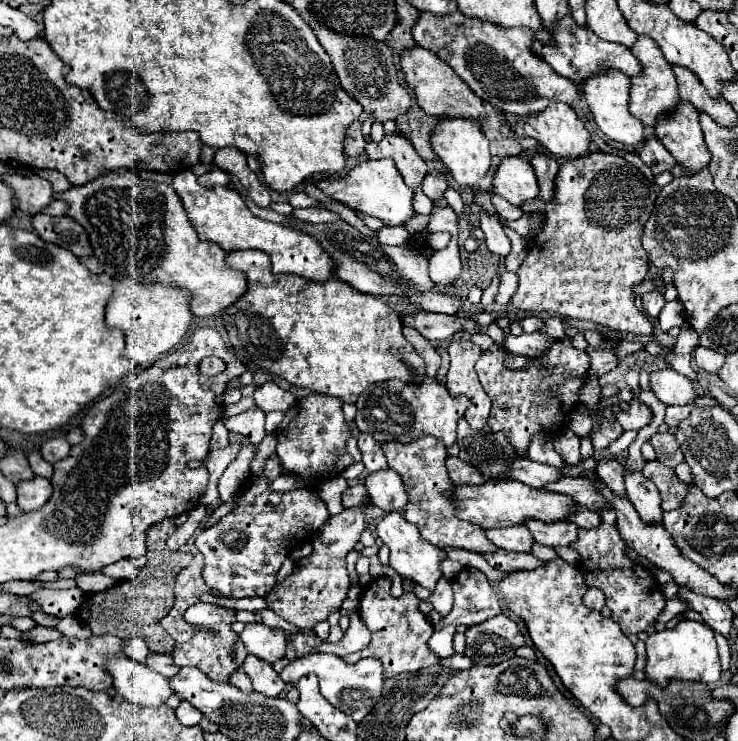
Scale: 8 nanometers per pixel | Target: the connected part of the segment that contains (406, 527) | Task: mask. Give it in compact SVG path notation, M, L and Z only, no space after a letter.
M388 512L376 526L378 536L382 538L382 542L390 548L390 568L394 568L400 576L414 580L416 584L434 590L436 580L442 576L440 570L440 562L446 558L446 552L442 548L434 548L434 544L430 544L428 540L422 538L422 534L418 532L418 526L410 524L402 512Z

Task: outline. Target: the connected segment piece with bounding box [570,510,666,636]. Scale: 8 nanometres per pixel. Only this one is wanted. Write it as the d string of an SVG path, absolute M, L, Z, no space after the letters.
M598 510L602 524L592 530L578 530L578 540L570 544L580 554L578 568L584 576L586 586L600 588L606 596L606 606L612 610L614 622L622 628L626 636L644 632L654 624L656 616L662 612L666 600L660 592L656 578L636 560L626 556L626 544L616 530L616 516L612 510Z

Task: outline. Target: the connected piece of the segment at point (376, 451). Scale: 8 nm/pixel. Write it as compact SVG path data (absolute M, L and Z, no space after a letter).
M362 432L358 436L358 448L362 452L362 462L364 462L364 466L366 466L368 472L376 472L376 470L388 468L386 456L382 452L382 446L372 438L372 434Z

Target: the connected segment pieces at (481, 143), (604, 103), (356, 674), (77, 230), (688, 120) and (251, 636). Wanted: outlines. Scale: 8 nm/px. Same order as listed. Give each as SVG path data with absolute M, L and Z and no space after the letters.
M438 120L438 124L430 132L430 146L436 152L436 156L444 162L444 166L450 170L454 180L462 186L474 186L484 178L484 174L490 168L490 150L488 140L480 130L478 122L472 120Z
M612 70L610 72L598 72L598 76L590 76L586 82L582 82L580 86L582 98L586 100L596 126L612 140L622 142L626 146L636 146L644 140L644 126L638 118L634 118L628 112L628 94L630 94L630 80L624 72Z
M306 654L300 656L298 660L294 660L292 664L284 666L284 670L280 672L280 678L284 682L298 682L304 674L316 674L320 680L320 694L334 706L340 708L342 712L346 712L348 716L352 716L356 722L360 722L378 702L380 694L382 694L382 662L376 658L362 658L356 664L346 664L340 656L336 654Z
M38 214L32 218L32 226L36 228L36 232L40 234L40 238L44 242L62 246L78 258L94 254L90 240L86 236L86 230L76 220L72 220L70 216L54 218L54 216Z
M680 100L670 116L662 116L662 120L654 124L654 130L664 148L686 170L698 172L708 166L710 152L700 130L698 110L692 104Z
M246 624L244 632L240 634L244 648L248 654L274 664L284 658L286 654L286 632L274 630L264 624Z

